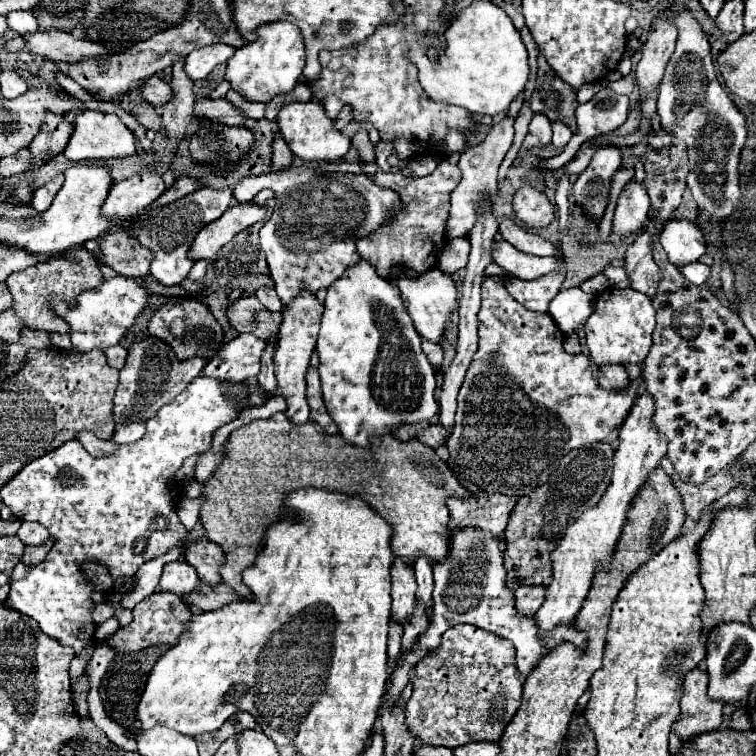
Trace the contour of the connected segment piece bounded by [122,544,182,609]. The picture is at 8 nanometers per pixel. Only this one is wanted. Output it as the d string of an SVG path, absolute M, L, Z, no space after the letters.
M180 544L168 551L166 555L144 563L144 565L136 571L132 591L128 591L128 593L122 597L122 607L132 609L140 599L144 599L146 595L152 595L152 593L156 591L156 587L158 587L158 581L160 581L160 575L162 575L162 569L165 563L179 560L181 554L182 545Z

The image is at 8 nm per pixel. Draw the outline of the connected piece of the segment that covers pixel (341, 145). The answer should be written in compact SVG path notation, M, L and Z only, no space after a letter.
M318 101L286 103L278 113L278 127L288 143L290 151L304 161L338 161L350 149L350 139L334 127L334 119L326 117L324 107Z

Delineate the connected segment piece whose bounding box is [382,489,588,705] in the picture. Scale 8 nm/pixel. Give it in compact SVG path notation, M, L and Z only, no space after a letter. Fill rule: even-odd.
M476 489L470 491L470 497L466 501L450 497L446 503L450 511L450 523L448 523L450 551L446 555L446 561L434 565L434 593L432 593L434 605L430 613L430 625L416 641L414 649L400 651L396 667L390 673L390 683L386 687L382 705L388 705L390 701L402 695L404 687L410 683L410 673L416 667L416 663L422 657L430 655L434 649L438 649L442 643L442 633L458 623L468 623L512 641L516 645L516 665L524 677L528 677L532 669L540 663L540 659L550 649L558 647L562 641L570 641L578 649L586 649L588 637L586 633L578 631L574 623L562 623L562 627L556 627L554 631L550 631L550 635L540 635L534 623L534 615L518 615L518 609L514 607L514 591L506 587L506 567L502 559L506 545L502 533L508 525L516 499L506 497L502 493L486 493ZM480 539L496 539L500 541L500 545L478 545Z

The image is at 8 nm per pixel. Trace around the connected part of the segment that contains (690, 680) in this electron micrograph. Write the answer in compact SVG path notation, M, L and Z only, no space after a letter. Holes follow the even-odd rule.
M696 667L684 679L684 695L680 699L682 719L672 723L672 731L688 741L694 735L714 731L724 721L724 703L714 703L714 699L706 699L706 671ZM686 717L686 719L684 719Z

